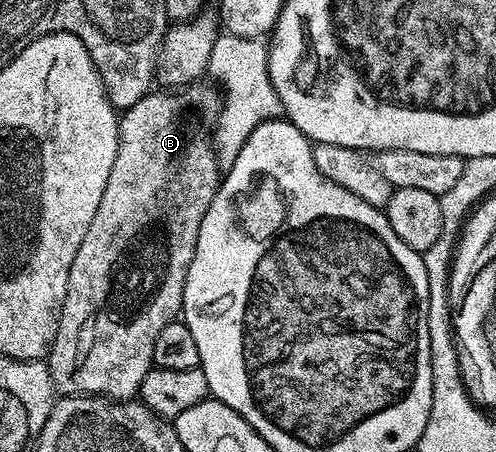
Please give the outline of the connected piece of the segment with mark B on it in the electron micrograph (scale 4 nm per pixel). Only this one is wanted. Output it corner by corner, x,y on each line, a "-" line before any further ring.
196,82
193,84
185,84
176,87
174,90
152,90
147,93
145,98
141,98
141,102
137,102
133,106
122,109
119,118
119,141
117,142
117,158
113,158
113,170
109,170
109,182
105,182
105,194
101,194
101,203
97,206
97,214
93,214
93,222
89,225
89,230
85,233
85,238
81,242
80,248
77,250
77,258
73,258
73,266
69,270
69,290
65,294
65,306
61,310
61,318
57,326
57,338
53,342
51,352
45,361
49,374
51,375
51,383
56,393
63,396
85,396
88,394
102,394
104,397
110,398
116,402
120,400
133,400
138,397
139,387
145,378
145,374
153,367
151,359
153,358
153,345
157,342
157,334
161,334
161,330
165,330
167,324
172,324
183,310
183,291
185,290
185,282
187,281
187,271
189,270
189,262
193,262
195,257
195,247
197,246
197,234
201,230
201,218
205,218
205,210
209,210
209,206
213,202
213,198
219,189
219,181
221,179
221,169
219,159
215,156
215,146
213,143
213,129
219,121
219,112
223,108
223,97
220,89
214,83

